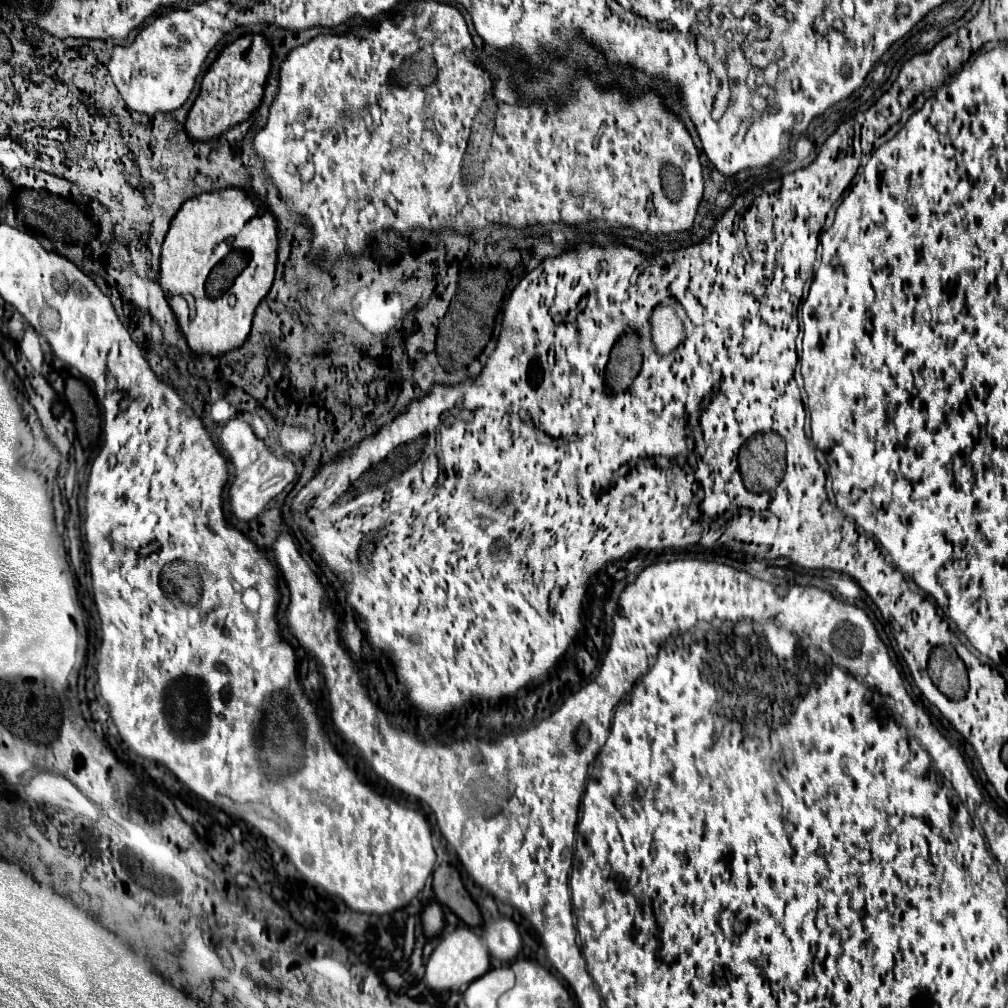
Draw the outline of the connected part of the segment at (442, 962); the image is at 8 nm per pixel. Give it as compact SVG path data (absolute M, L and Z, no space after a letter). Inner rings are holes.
M457 926L457 928L459 930L451 930L435 946L435 950L429 956L423 980L433 990L447 990L447 988L455 988L455 986L465 986L489 970L491 960L489 960L489 952L483 946L481 938L473 930L469 930L469 926Z

